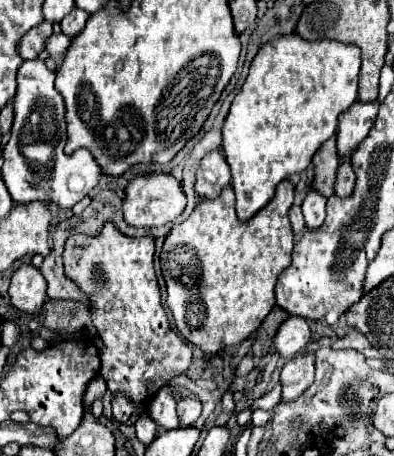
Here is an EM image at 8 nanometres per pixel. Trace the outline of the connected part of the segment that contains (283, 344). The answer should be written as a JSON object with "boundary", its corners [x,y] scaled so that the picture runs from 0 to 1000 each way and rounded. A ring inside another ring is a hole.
{"boundary":[[[736,691],[706,721],[701,739],[695,739],[695,757],[711,774],[711,783],[721,787],[736,787],[746,783],[751,774],[761,774],[777,752],[787,748],[792,730],[787,730],[787,713],[772,695],[751,695],[751,691]]]}

